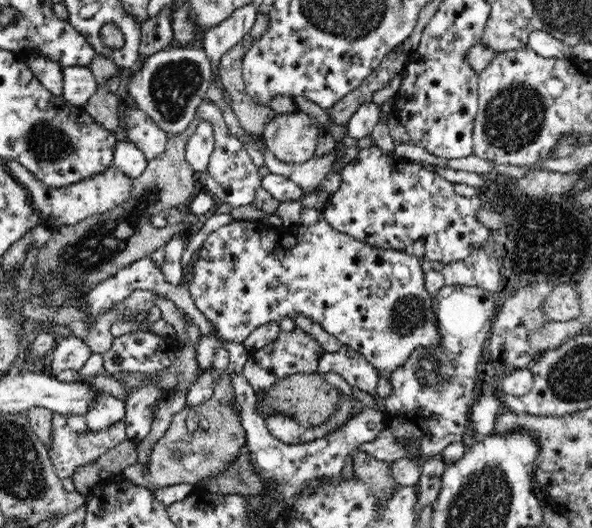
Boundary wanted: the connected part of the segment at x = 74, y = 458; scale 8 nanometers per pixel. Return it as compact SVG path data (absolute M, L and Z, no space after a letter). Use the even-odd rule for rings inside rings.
M52 412L52 435L51 442L47 447L49 458L54 466L58 479L66 479L77 470L79 465L89 464L94 462L98 457L104 455L106 451L110 451L119 443L122 443L127 438L126 424L120 421L104 431L92 431L87 429L84 433L78 434L66 424L66 415Z

